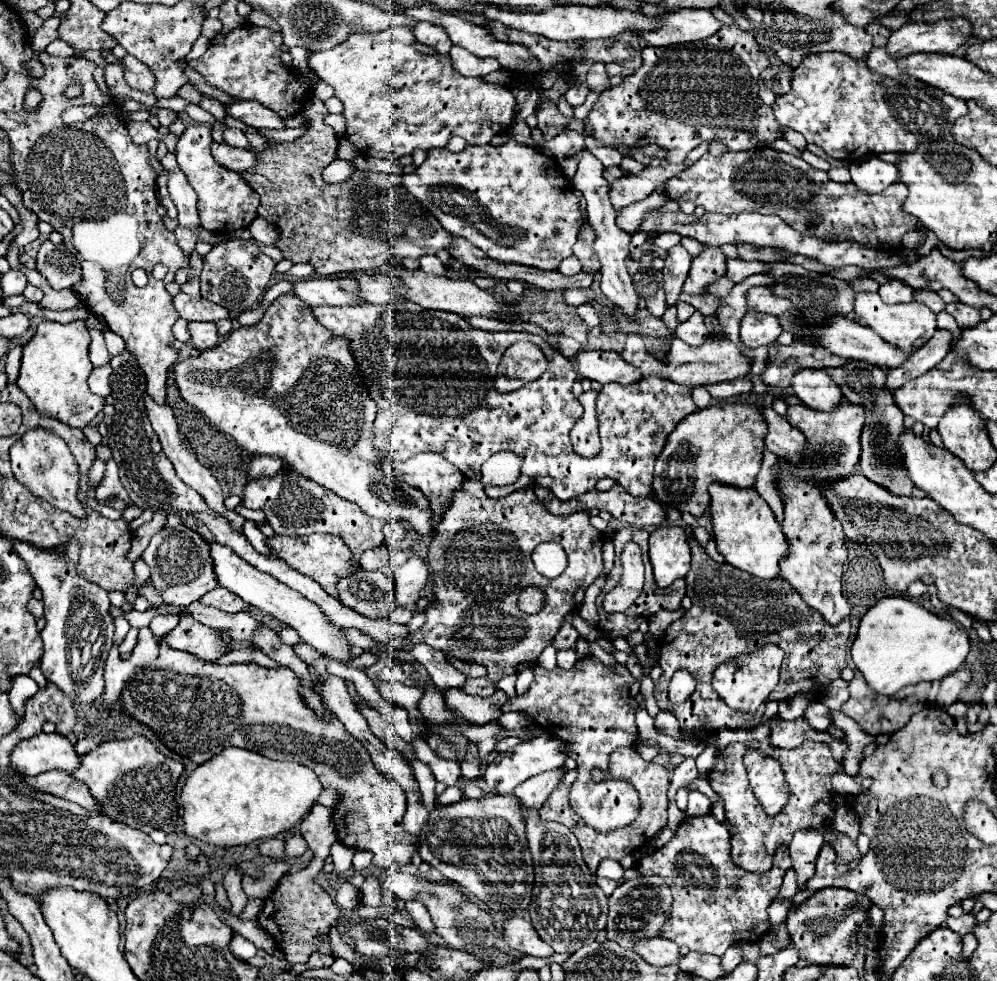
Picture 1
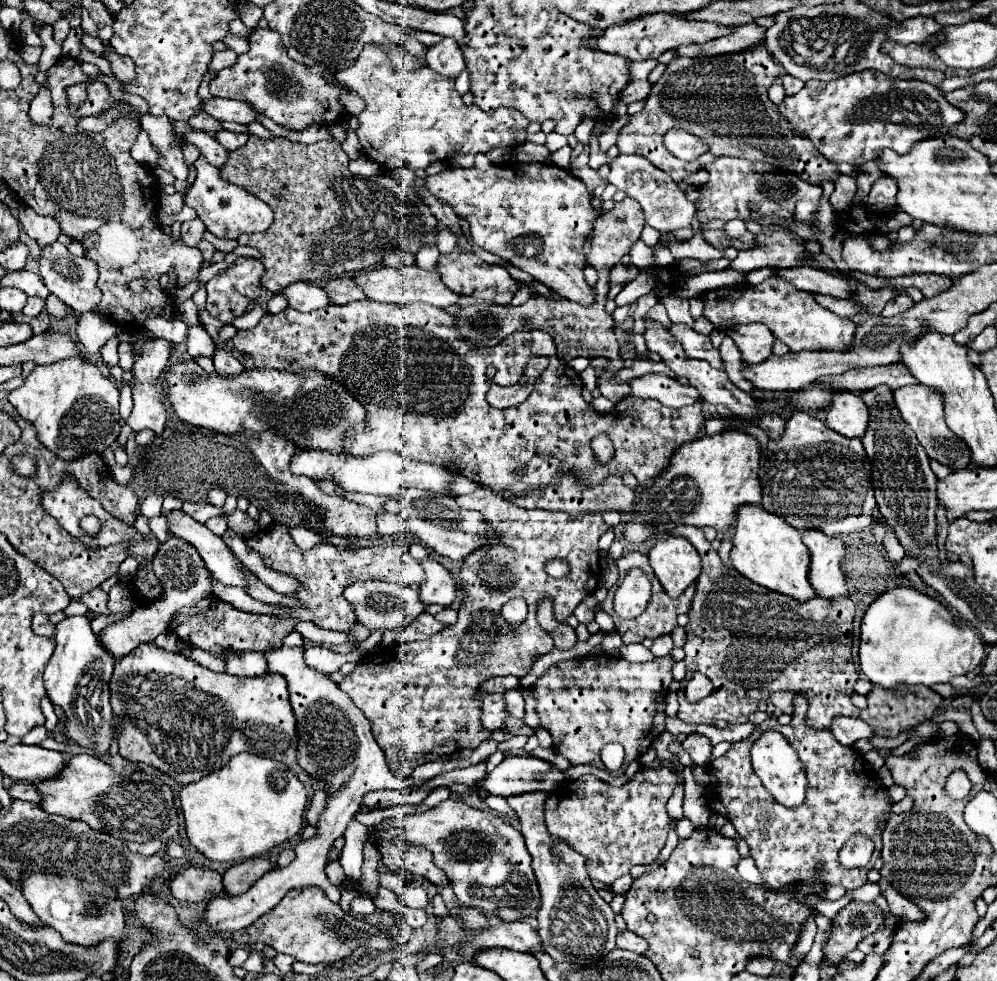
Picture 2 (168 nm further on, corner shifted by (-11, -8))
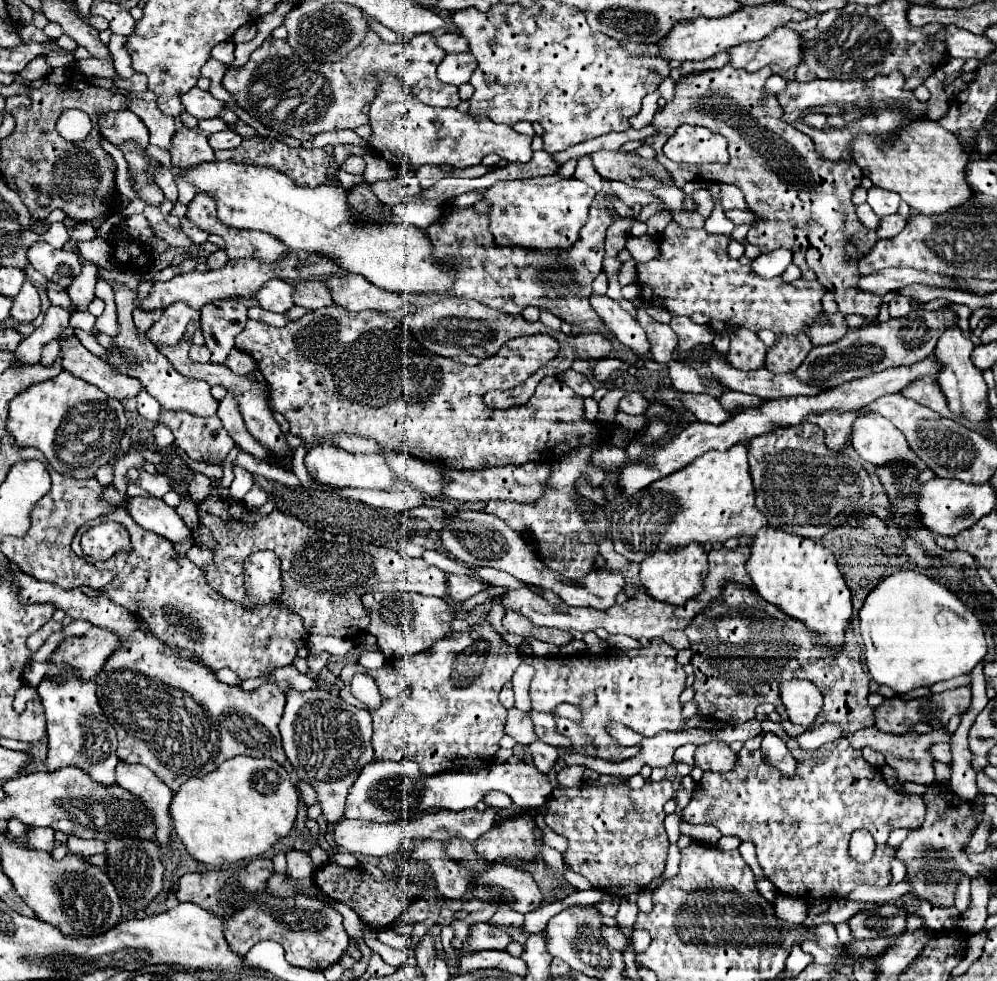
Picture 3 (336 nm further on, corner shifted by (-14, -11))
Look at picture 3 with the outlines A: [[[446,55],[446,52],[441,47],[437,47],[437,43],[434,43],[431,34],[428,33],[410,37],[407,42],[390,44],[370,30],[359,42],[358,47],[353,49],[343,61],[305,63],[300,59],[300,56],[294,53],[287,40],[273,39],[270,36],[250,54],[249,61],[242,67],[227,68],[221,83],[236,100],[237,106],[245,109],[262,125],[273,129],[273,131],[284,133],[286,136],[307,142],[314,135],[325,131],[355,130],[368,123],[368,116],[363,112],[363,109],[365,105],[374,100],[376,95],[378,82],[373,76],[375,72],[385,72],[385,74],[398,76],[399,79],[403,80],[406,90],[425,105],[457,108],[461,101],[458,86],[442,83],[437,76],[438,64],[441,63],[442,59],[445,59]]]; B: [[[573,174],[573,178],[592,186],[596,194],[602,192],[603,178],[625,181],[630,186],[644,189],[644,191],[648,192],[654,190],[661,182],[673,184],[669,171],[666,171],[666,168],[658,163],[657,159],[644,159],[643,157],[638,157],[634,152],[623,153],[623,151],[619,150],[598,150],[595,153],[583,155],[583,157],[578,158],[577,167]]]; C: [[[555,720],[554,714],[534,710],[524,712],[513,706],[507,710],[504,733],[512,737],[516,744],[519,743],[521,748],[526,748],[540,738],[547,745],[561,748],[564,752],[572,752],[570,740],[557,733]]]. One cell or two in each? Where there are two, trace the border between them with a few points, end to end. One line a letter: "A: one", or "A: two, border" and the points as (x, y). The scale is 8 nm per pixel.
A: one
B: two, border (591, 154), (590, 159), (594, 169), (603, 177)
C: two, border (527, 712), (526, 715), (533, 724), (537, 737)

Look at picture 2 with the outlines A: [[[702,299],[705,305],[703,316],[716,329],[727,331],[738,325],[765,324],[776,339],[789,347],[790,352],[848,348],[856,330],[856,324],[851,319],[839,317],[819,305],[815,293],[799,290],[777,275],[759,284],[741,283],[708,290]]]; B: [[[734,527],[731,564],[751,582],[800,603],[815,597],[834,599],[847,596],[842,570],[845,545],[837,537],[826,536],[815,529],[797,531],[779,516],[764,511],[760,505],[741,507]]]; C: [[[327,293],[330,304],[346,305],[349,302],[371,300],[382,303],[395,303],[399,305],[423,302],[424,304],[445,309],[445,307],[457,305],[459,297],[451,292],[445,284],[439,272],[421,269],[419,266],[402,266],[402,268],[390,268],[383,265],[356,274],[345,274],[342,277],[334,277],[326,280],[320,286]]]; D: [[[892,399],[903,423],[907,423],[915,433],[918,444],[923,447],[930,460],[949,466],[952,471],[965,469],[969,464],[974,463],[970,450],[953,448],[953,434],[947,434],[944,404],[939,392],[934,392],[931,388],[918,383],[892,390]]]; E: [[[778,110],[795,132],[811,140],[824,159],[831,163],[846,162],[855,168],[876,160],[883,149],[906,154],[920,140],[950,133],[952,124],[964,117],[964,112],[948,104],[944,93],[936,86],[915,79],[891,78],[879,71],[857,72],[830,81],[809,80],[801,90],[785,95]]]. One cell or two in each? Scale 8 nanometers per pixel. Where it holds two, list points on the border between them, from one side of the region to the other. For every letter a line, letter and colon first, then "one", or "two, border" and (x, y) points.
A: one
B: two, border (801, 532), (802, 543), (810, 554), (808, 580), (818, 596)
C: two, border (351, 274), (353, 282), (362, 290), (366, 299)
D: one
E: one

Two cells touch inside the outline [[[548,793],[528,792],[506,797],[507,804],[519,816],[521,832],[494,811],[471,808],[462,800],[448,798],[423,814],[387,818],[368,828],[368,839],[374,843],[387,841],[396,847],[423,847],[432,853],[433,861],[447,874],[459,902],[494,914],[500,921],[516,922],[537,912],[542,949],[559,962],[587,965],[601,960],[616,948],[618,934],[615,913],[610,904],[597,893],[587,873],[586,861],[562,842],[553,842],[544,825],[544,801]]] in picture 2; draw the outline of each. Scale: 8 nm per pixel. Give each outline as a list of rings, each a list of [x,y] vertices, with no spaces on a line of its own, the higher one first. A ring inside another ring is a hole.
[[[528,792],[506,797],[507,804],[519,816],[522,839],[532,859],[533,873],[540,892],[537,911],[542,949],[559,962],[587,965],[601,960],[616,948],[618,934],[615,913],[597,893],[587,873],[586,861],[562,842],[553,842],[544,825],[544,801],[548,793]]]
[[[448,798],[445,802],[441,802],[437,804],[435,808],[431,808],[423,814],[411,814],[411,815],[403,815],[398,818],[387,818],[376,824],[375,826],[371,826],[368,828],[368,839],[370,839],[374,843],[379,843],[382,841],[387,841],[387,843],[393,843],[396,847],[402,847],[402,845],[406,845],[406,847],[423,847],[429,850],[432,853],[433,861],[439,869],[443,870],[445,874],[447,874],[450,885],[453,887],[453,891],[456,894],[459,902],[462,903],[465,907],[473,907],[477,908],[479,911],[483,911],[484,913],[494,914],[500,921],[507,922],[516,922],[521,921],[523,918],[527,918],[527,916],[531,916],[534,912],[537,912],[540,907],[540,892],[538,888],[538,884],[536,883],[535,873],[533,873],[532,867],[532,859],[529,854],[528,848],[525,844],[525,839],[522,839],[522,833],[516,830],[512,824],[503,820],[504,817],[498,815],[494,811],[485,811],[477,808],[471,808],[465,804],[462,800],[453,800],[452,798]]]

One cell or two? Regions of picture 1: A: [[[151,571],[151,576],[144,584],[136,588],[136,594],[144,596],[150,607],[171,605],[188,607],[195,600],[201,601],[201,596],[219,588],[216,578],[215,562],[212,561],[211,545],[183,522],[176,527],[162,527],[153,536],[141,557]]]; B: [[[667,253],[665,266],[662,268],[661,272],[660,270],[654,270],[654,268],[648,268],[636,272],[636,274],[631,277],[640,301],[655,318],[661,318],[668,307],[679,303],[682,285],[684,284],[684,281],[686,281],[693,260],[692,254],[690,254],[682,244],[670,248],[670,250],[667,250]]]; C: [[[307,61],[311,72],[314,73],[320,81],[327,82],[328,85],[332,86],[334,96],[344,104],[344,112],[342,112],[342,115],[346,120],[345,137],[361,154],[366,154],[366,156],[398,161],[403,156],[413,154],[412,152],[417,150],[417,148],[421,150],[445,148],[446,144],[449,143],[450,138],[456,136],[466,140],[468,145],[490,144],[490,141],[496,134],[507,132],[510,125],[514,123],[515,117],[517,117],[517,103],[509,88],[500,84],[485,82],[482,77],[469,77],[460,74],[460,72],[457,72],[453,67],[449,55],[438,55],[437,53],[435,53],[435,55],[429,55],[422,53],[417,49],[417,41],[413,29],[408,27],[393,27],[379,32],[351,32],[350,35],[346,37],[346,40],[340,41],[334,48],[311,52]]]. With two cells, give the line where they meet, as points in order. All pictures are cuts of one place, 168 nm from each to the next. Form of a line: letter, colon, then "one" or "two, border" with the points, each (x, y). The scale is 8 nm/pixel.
A: two, border (148, 579), (155, 585), (165, 604)
B: two, border (662, 271), (663, 289), (665, 291), (666, 303), (669, 306)
C: one

